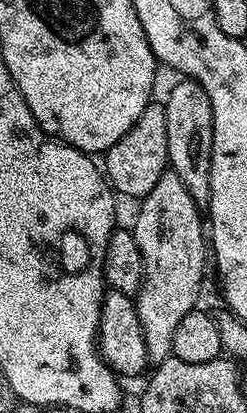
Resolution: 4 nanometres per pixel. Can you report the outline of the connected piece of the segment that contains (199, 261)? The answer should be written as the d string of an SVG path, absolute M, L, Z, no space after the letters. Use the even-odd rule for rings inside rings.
M172 171L162 177L152 187L147 197L141 198L142 210L132 224L132 232L140 247L142 256L142 280L134 297L134 307L142 324L142 334L146 344L146 356L157 363L171 356L172 335L176 335L176 323L188 315L199 304L198 292L202 289L202 268L208 265L208 247L204 238L204 219L198 215L199 202L192 199L188 187Z

